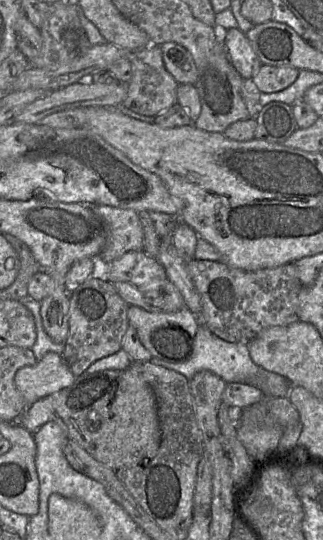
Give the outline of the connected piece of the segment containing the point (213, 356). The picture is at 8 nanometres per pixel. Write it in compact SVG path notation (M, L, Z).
M201 324L198 328L194 351L188 360L180 363L171 363L153 357L151 362L179 372L186 376L188 380L196 373L207 370L219 376L226 383L241 382L254 385L264 393L265 397L288 397L292 386L283 376L269 372L256 365L250 357L247 344L227 342L211 332L205 324Z

